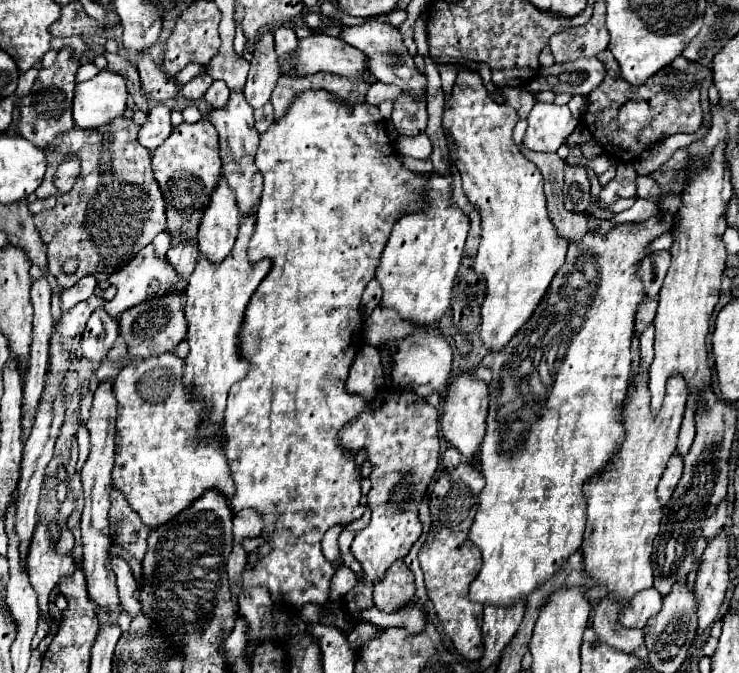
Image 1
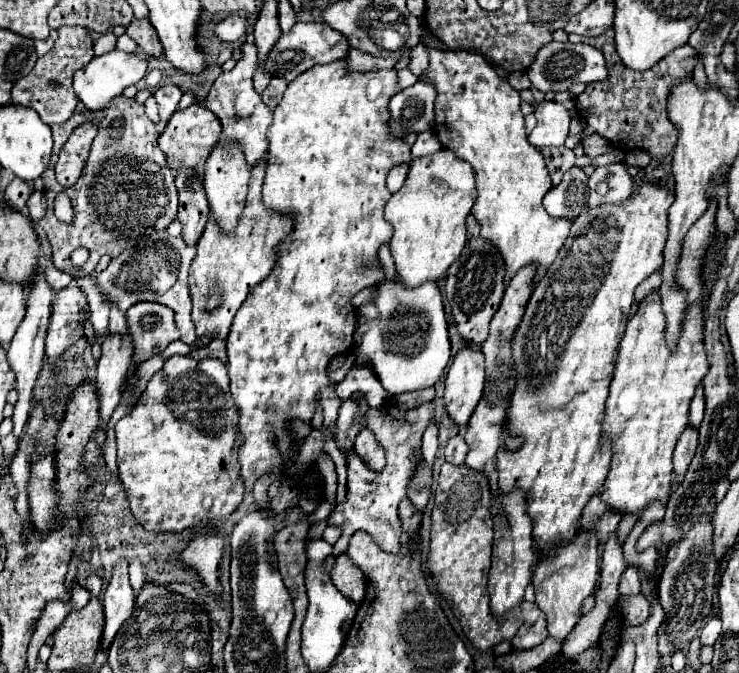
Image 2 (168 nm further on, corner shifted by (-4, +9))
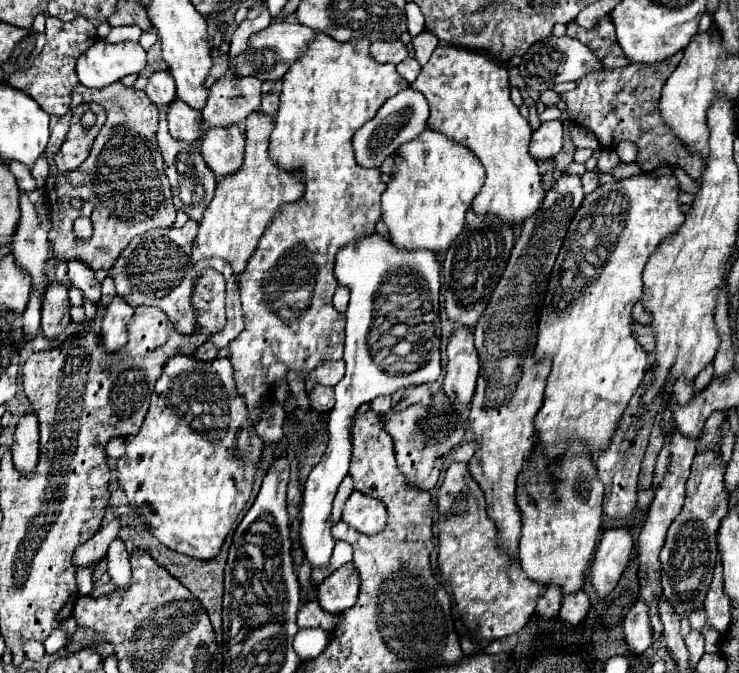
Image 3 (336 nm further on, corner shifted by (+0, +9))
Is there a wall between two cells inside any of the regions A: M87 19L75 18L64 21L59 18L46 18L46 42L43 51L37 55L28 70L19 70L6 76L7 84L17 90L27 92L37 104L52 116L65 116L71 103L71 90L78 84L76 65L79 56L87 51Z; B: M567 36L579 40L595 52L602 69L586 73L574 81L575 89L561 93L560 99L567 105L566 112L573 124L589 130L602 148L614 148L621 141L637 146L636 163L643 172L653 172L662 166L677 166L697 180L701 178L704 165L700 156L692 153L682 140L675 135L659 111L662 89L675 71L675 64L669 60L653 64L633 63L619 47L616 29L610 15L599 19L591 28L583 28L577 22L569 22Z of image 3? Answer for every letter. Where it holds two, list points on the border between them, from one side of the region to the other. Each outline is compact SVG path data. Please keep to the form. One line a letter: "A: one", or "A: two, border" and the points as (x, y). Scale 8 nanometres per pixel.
A: one
B: one

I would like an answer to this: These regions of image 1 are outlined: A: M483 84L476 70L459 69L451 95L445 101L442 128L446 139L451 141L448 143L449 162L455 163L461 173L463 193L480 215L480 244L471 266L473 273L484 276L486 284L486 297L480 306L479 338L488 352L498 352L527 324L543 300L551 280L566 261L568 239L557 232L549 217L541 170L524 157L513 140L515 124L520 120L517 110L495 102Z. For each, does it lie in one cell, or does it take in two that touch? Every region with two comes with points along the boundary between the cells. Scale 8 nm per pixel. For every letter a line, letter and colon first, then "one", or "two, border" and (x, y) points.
A: one

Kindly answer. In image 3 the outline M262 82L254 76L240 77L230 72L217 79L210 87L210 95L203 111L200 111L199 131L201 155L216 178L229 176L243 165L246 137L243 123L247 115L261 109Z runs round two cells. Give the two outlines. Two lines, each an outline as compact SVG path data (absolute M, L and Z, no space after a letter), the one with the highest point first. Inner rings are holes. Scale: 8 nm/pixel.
M225 73L210 87L207 104L200 111L200 135L210 128L243 124L247 115L261 109L261 94L258 78Z
M243 124L210 128L201 136L201 155L216 178L239 171L245 147Z

